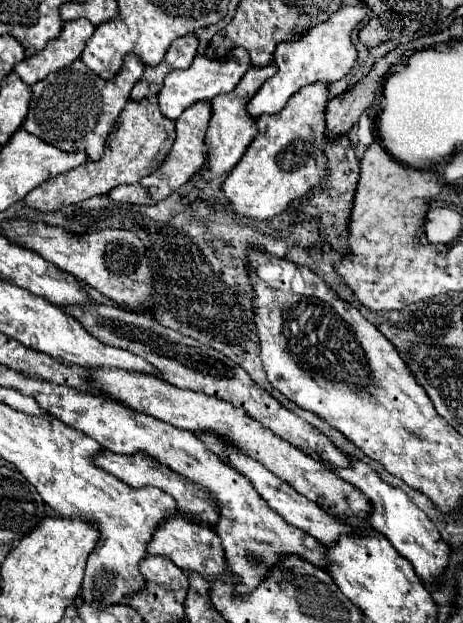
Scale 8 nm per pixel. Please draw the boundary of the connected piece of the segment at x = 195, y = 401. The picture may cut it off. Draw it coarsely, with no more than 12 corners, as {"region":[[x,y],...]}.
{"region":[[95,370],[125,406],[221,434],[329,514],[369,502],[243,408],[159,378]]}

